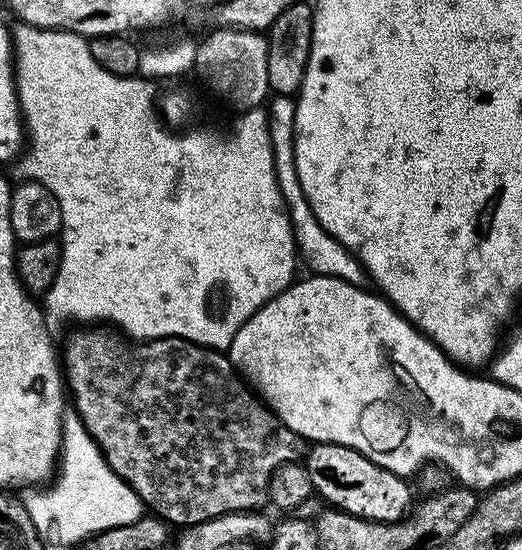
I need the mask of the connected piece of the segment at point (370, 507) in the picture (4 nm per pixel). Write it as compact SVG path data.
M313 443L302 460L310 474L313 493L325 500L325 505L357 516L363 520L373 520L383 524L396 524L404 519L413 507L412 488L403 476L394 474L358 454L350 446Z

